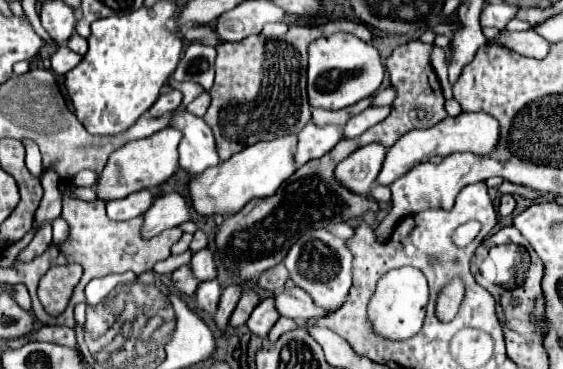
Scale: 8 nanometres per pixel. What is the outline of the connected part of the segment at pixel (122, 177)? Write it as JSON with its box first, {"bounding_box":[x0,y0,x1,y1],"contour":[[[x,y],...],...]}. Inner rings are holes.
{"bounding_box":[93,127,181,201],"contour":[[[165,127],[151,137],[139,139],[139,141],[129,141],[121,149],[113,151],[109,155],[107,165],[97,177],[97,185],[93,187],[97,193],[97,199],[101,201],[113,201],[113,199],[123,199],[139,189],[151,189],[159,187],[165,183],[177,169],[177,145],[181,141],[181,133],[177,129]]]}

